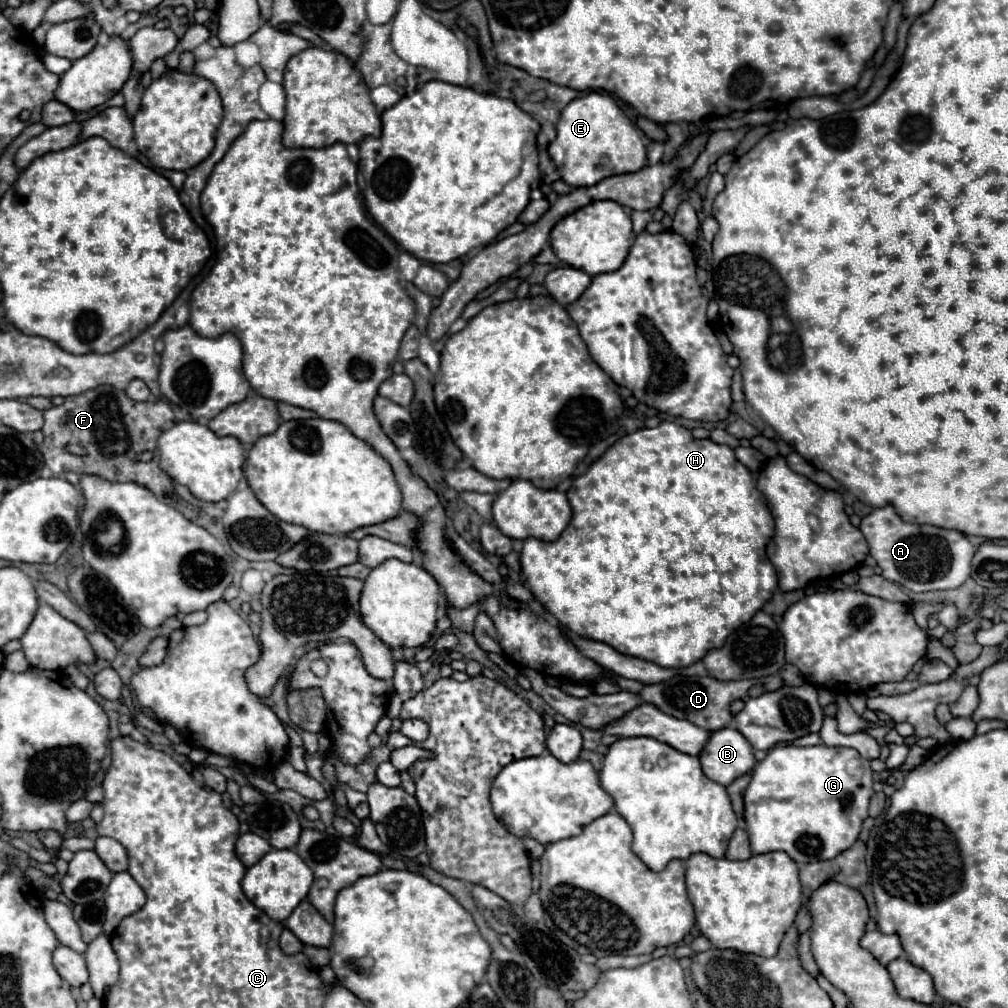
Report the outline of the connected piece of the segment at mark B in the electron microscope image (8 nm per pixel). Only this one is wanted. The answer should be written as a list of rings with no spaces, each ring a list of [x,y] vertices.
[[[731,727],[711,733],[709,743],[699,755],[703,773],[719,785],[729,785],[737,777],[751,773],[755,767],[753,747],[749,741]]]

